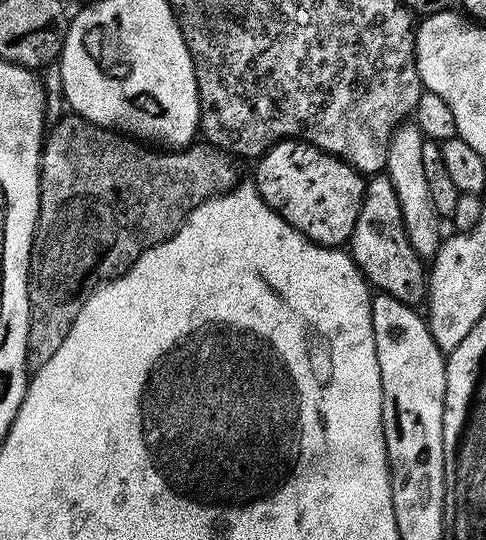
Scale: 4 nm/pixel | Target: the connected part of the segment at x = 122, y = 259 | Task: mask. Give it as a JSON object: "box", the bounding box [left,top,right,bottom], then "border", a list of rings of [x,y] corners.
{"box":[27,114,240,366],"border":[[[74,114],[66,115],[61,117],[52,128],[50,125],[45,136],[43,155],[39,158],[39,217],[35,223],[35,246],[31,253],[31,289],[29,290],[31,337],[27,347],[27,359],[35,366],[49,362],[49,358],[53,358],[53,354],[57,354],[57,346],[61,346],[61,342],[65,342],[77,314],[81,314],[81,306],[85,306],[85,302],[97,291],[100,284],[114,280],[116,276],[125,275],[133,266],[133,262],[137,262],[141,253],[152,248],[154,244],[160,244],[169,239],[182,226],[191,209],[201,206],[211,196],[230,192],[240,179],[239,172],[235,169],[236,157],[232,153],[226,152],[224,148],[218,148],[216,144],[192,142],[186,148],[156,150],[154,147],[122,132],[117,132],[113,128],[102,128]]]}

